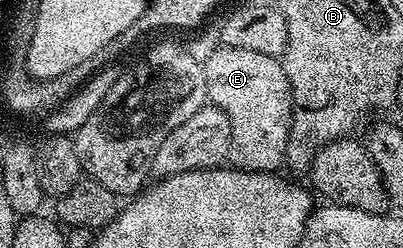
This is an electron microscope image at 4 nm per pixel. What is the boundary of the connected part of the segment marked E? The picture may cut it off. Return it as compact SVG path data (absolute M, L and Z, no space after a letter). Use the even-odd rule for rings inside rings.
M220 46L210 51L204 70L208 103L223 110L231 122L228 163L245 172L280 169L285 164L285 151L293 121L291 86L280 59L259 54L255 50Z

